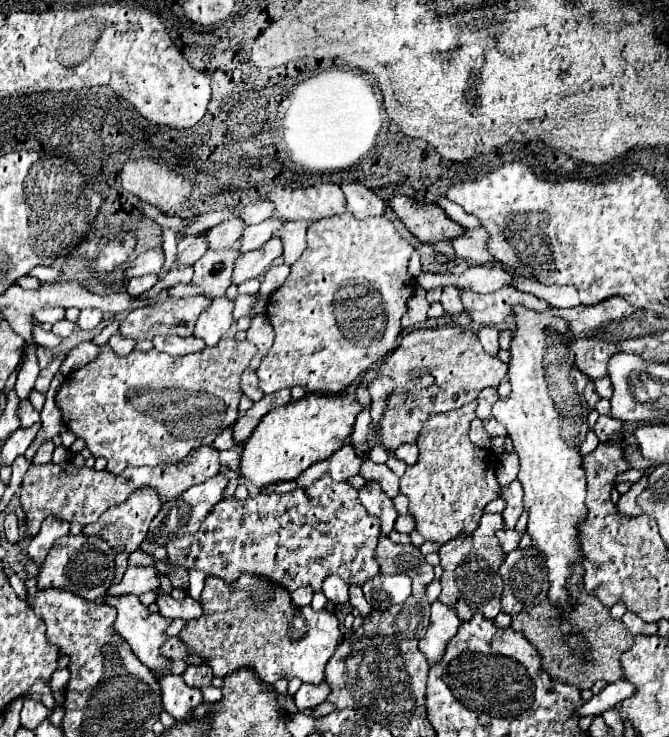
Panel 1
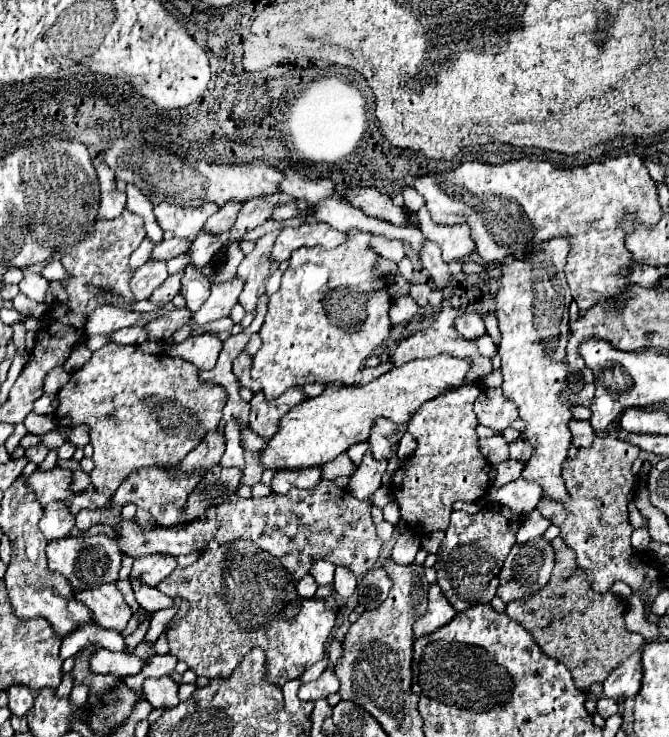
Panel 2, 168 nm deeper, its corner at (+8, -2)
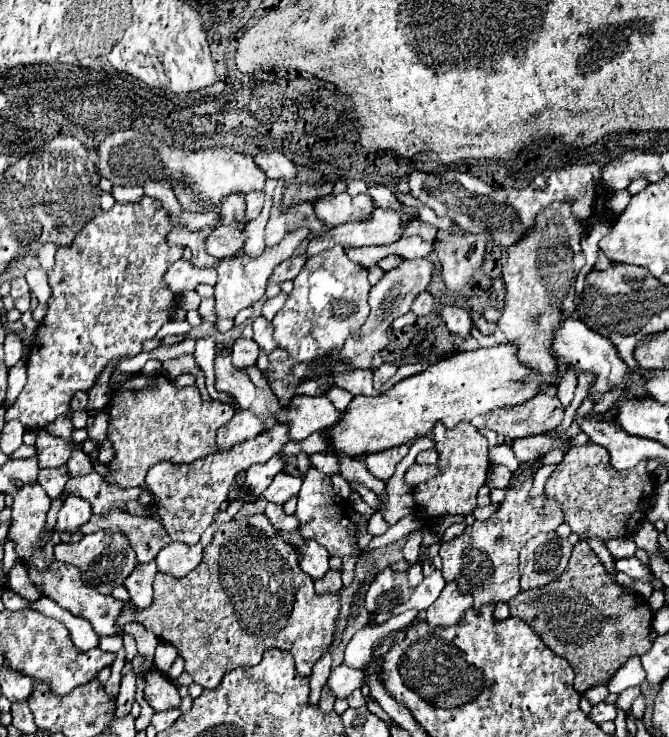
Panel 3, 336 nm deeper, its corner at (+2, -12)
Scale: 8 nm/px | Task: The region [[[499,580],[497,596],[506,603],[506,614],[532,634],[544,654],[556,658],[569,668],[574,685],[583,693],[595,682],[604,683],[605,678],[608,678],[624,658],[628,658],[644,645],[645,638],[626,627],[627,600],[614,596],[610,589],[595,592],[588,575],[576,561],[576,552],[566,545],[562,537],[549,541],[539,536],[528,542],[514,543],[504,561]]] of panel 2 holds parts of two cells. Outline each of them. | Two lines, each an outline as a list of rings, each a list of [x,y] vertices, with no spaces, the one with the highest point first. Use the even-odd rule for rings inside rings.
[[[539,536],[535,540],[528,540],[528,542],[514,543],[499,575],[500,586],[497,596],[508,603],[528,598],[540,592],[550,579],[554,566],[555,550],[551,541],[546,540],[545,537]]]
[[[556,537],[551,540],[551,543],[555,550],[555,566],[546,586],[528,598],[506,603],[505,611],[510,618],[516,620],[528,630],[529,634],[532,634],[544,654],[556,658],[569,668],[576,688],[586,693],[595,682],[604,683],[605,678],[608,678],[624,658],[628,658],[644,645],[645,638],[636,632],[631,632],[626,627],[627,600],[614,596],[610,589],[605,592],[595,592],[588,575],[576,561],[576,552],[566,545],[562,537]]]

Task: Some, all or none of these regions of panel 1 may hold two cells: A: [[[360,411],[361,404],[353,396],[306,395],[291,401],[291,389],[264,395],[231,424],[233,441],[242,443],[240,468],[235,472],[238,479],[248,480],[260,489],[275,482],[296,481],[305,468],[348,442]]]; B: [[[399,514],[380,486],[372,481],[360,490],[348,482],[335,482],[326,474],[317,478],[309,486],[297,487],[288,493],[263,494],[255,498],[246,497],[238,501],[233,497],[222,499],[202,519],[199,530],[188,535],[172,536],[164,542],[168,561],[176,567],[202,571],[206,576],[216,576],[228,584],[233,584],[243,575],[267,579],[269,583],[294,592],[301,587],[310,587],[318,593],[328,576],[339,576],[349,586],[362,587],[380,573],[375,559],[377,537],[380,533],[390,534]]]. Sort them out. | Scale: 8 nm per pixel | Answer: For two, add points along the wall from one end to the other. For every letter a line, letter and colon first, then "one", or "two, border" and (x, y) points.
A: two, border (290, 401), (268, 411), (257, 422), (243, 443)
B: two, border (359, 490), (358, 496), (362, 507), (376, 519), (381, 532)

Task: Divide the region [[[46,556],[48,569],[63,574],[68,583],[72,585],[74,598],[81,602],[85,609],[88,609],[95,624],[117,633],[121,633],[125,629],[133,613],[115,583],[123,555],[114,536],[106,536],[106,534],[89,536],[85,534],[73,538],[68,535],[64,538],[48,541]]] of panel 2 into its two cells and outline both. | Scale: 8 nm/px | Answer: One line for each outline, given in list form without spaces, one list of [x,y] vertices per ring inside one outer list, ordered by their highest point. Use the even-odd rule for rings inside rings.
[[[106,534],[96,536],[79,535],[73,538],[68,535],[48,541],[46,548],[48,569],[63,574],[73,590],[94,589],[103,584],[117,582],[122,564],[122,552],[116,538]]]
[[[116,583],[103,584],[94,589],[73,590],[73,596],[88,609],[92,621],[101,628],[121,633],[133,615]]]

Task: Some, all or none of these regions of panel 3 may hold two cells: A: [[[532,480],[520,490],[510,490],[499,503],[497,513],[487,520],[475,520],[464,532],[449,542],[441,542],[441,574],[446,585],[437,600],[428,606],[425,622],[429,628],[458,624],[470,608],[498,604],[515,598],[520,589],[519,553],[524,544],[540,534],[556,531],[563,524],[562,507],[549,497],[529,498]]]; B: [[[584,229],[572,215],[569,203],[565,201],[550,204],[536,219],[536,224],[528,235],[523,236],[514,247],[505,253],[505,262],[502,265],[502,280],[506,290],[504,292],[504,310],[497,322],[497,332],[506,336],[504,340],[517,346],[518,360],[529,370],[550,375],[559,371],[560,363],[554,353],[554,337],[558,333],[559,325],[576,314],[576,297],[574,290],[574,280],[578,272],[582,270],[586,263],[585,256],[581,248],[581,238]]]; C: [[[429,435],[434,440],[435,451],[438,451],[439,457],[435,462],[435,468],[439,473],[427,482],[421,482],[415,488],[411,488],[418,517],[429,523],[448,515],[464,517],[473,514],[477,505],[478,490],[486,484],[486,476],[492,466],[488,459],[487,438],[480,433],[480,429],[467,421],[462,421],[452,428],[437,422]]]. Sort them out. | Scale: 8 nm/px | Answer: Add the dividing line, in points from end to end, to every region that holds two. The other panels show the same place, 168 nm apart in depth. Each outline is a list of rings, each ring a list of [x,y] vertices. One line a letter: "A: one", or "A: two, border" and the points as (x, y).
A: two, border (446, 583), (453, 581), (460, 592), (466, 592), (471, 597), (472, 607)
B: one
C: one

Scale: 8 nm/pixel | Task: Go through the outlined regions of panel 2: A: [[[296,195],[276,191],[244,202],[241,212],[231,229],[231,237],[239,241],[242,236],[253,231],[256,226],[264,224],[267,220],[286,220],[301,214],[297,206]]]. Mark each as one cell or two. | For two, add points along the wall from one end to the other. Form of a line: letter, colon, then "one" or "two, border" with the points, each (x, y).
A: two, border (296, 201), (290, 201), (287, 204), (278, 206), (271, 213), (271, 218)

